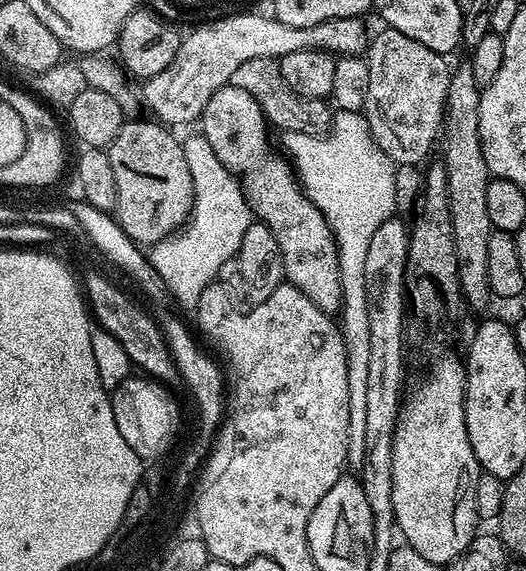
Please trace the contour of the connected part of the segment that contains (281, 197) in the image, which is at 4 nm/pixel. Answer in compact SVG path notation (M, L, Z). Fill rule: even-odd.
M229 85L216 89L212 101L204 105L200 126L200 133L208 145L212 145L212 153L216 153L220 165L240 180L255 220L272 229L272 237L276 237L276 245L280 245L285 282L300 289L300 293L326 315L341 312L342 271L338 268L334 234L324 213L302 192L291 160L281 154L274 155L270 148L266 115L260 105L256 105L256 97Z

